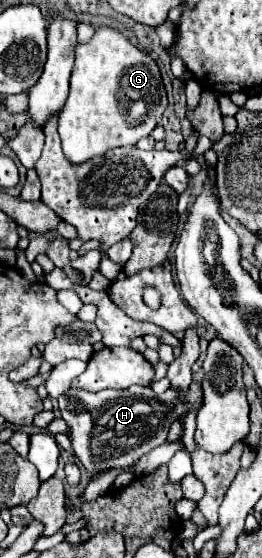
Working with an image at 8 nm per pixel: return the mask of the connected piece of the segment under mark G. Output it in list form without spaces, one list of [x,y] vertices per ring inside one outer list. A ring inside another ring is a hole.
[[[100,27],[90,43],[76,47],[70,95],[60,113],[62,151],[74,165],[104,155],[108,149],[136,145],[160,123],[168,105],[160,69],[142,49],[116,29]]]

